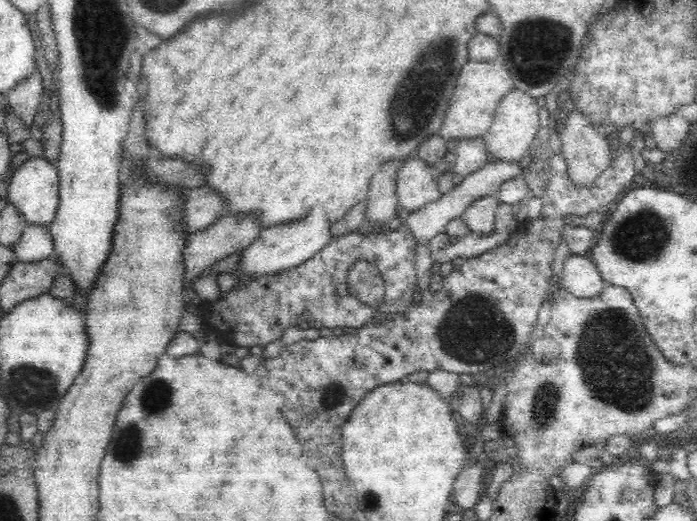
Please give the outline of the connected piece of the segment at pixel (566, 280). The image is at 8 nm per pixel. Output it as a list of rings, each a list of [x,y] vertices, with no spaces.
[[[578,254],[564,259],[562,284],[564,289],[578,298],[594,296],[606,286],[594,263]]]

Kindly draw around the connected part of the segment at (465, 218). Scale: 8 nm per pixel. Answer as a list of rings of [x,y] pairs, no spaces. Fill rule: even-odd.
[[[496,193],[475,200],[466,208],[458,222],[465,234],[490,236],[496,232],[496,210],[500,203]]]

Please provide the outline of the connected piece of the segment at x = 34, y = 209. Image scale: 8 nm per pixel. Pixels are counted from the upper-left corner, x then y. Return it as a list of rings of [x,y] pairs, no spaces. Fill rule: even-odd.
[[[44,157],[30,158],[14,170],[7,189],[7,202],[22,219],[23,226],[34,230],[49,232],[58,206],[58,170],[54,164],[48,164]]]

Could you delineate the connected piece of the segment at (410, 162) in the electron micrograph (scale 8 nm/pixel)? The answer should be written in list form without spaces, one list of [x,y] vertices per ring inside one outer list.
[[[407,159],[395,173],[393,193],[400,213],[416,212],[443,195],[438,188],[437,169],[420,159]]]

